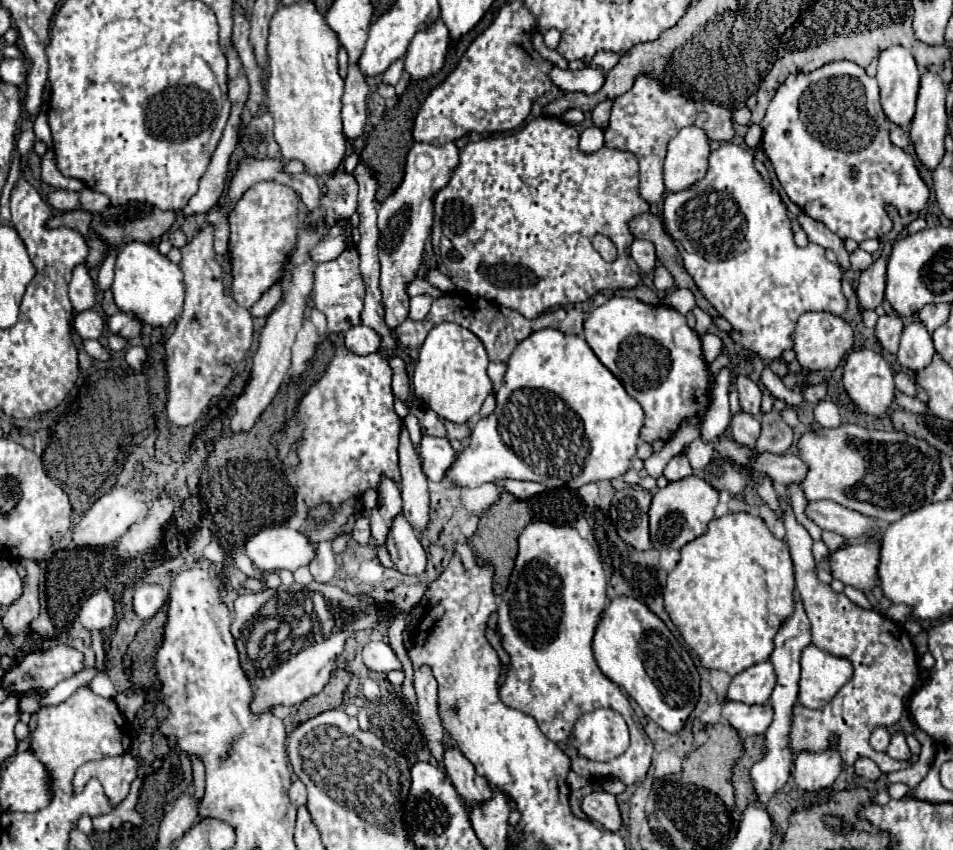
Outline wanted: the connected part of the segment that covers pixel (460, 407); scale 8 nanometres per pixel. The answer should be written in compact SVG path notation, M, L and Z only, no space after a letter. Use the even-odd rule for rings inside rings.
M442 322L428 332L420 348L420 356L412 376L416 398L426 402L426 406L444 420L456 424L468 422L474 414L480 412L484 398L492 390L486 366L488 356L482 342L466 328L452 322Z

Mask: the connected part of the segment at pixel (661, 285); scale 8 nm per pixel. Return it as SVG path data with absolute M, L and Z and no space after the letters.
M656 268L654 270L654 286L662 292L674 288L674 278L670 276L670 272L666 268Z

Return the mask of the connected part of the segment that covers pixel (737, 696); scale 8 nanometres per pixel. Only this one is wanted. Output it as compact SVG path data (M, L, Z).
M762 662L736 674L728 686L724 700L742 704L764 704L770 698L772 690L774 670L770 668L770 662Z

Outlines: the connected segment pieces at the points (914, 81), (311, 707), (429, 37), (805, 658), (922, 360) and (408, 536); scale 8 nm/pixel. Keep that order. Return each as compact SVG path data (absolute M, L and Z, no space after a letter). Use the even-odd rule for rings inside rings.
M890 46L880 54L878 62L878 74L876 80L880 84L880 98L882 98L882 110L886 118L902 128L906 128L914 114L916 114L916 100L920 90L920 70L912 58L912 54L902 46Z
M334 670L326 688L316 694L316 696L310 696L308 700L304 700L298 708L296 708L296 714L292 718L292 724L294 728L298 728L302 722L326 712L326 710L334 710L334 708L340 708L342 706L342 696L344 696L344 690L350 682L350 674L346 670Z
M436 20L434 28L418 32L418 36L414 36L404 56L404 72L410 76L410 82L428 78L442 68L448 42L448 28L442 20Z
M814 644L804 648L800 662L802 662L802 678L800 678L798 702L806 708L826 706L852 676L848 660L830 656L820 648L816 648Z
M912 322L910 326L904 328L902 340L900 340L900 350L898 350L898 362L902 370L906 370L910 376L916 376L920 370L924 370L934 356L934 346L932 338L922 326L922 322Z
M398 514L398 520L394 520L388 532L386 548L396 564L396 570L402 574L418 576L426 570L426 552L418 540L418 532L406 524L402 514Z

